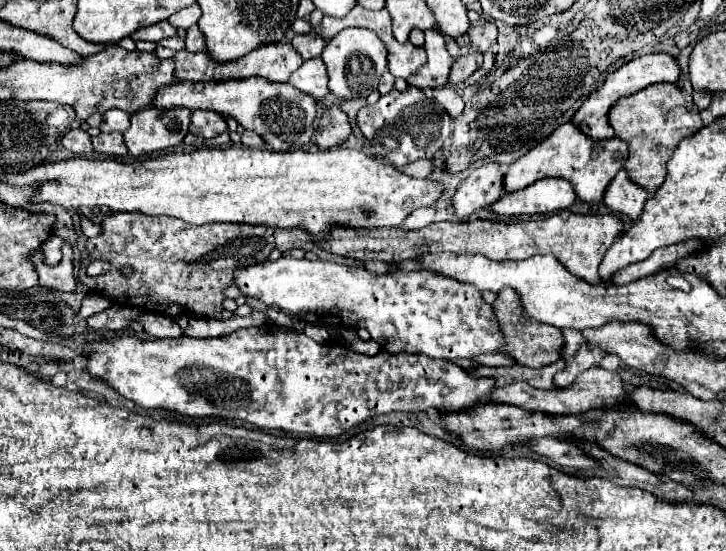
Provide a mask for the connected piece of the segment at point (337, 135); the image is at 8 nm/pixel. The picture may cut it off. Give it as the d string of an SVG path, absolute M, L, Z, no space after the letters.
M331 106L329 110L323 112L319 120L319 128L315 132L315 144L319 146L319 150L329 150L345 142L349 134L351 126L347 114L339 106Z

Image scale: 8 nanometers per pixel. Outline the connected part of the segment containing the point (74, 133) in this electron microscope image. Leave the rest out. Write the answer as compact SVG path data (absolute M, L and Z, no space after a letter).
M75 128L75 130L69 130L63 138L61 138L61 144L77 154L77 156L93 156L93 146L91 146L91 136L81 130L81 128Z

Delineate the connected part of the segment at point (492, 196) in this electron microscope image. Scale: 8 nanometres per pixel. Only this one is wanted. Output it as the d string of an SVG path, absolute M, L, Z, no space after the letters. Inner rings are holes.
M483 164L473 170L457 188L453 196L455 216L467 218L479 208L489 208L505 194L503 172L497 164Z

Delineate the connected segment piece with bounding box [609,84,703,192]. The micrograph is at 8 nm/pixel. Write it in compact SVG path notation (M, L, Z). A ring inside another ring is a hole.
M653 84L651 88L617 100L609 110L609 122L615 130L615 136L629 144L629 158L625 170L629 178L645 188L655 192L667 176L667 160L681 140L693 136L703 126L699 110L691 108L675 84Z

